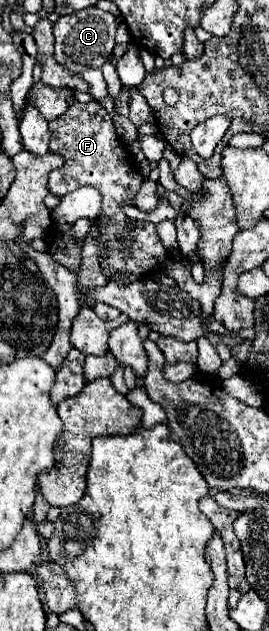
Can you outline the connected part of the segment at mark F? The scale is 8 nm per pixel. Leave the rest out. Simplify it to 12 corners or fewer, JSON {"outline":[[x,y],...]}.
{"outline":[[100,103],[50,121],[56,197],[102,195],[104,271],[120,285],[170,261],[154,223],[126,229],[144,183]]}

